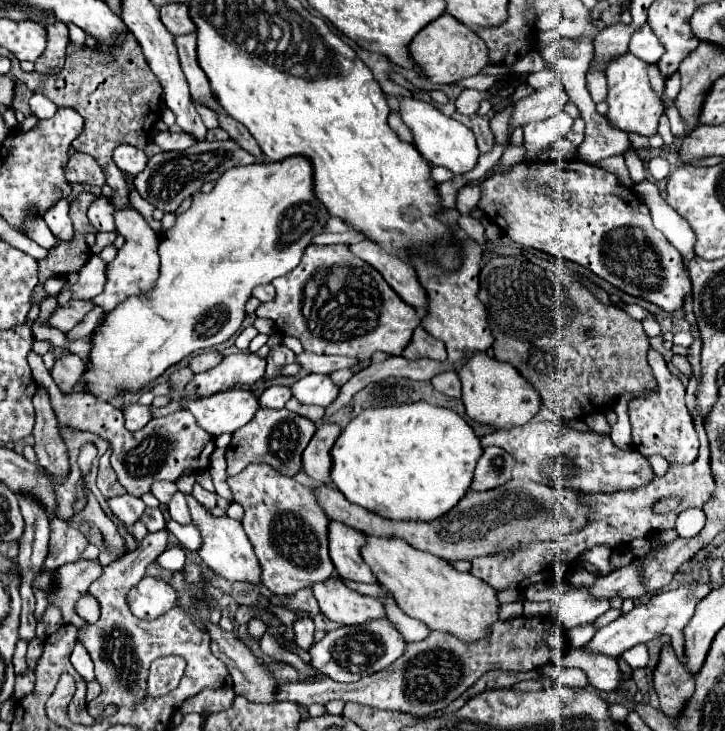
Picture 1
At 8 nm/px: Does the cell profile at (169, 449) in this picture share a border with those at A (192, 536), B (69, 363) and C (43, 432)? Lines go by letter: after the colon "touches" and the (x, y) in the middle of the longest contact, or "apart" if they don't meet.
A: apart
B: touches (57, 385)
C: touches (50, 402)

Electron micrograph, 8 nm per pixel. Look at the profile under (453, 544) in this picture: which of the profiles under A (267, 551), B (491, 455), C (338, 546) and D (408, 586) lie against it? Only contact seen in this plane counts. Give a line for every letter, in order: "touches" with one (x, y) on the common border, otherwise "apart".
A: touches (320, 505)
B: touches (491, 489)
C: touches (349, 526)
D: touches (408, 545)

